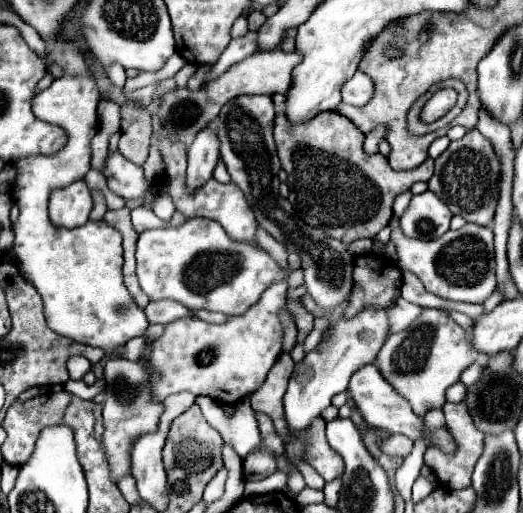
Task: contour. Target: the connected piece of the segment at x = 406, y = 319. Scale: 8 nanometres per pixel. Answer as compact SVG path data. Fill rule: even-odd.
M398 298L398 300L388 308L388 312L390 312L390 324L392 324L392 326L390 326L390 334L394 334L394 332L398 332L398 330L404 330L406 324L410 324L418 314L422 314L422 310L424 310L422 306Z

